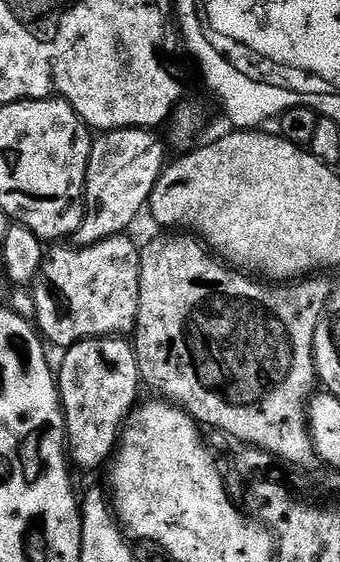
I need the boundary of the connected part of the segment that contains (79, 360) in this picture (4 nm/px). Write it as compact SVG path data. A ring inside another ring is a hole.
M83 336L68 348L57 368L66 445L76 466L95 468L110 459L129 411L136 405L139 368L134 347L121 336Z

